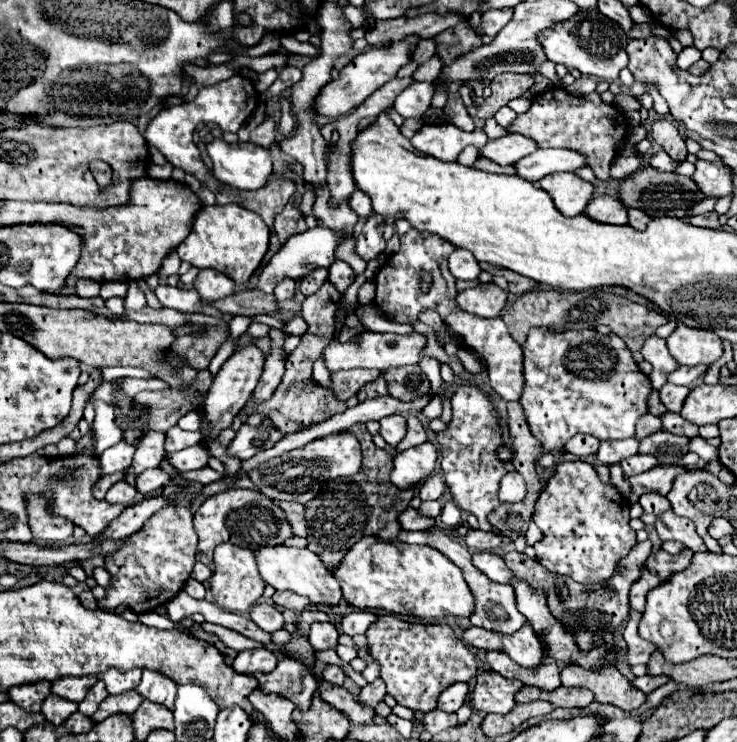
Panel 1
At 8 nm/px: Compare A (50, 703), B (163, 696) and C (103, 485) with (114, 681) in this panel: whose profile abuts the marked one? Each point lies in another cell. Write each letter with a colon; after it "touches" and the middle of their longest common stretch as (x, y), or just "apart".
A: apart
B: touches (140, 680)
C: apart

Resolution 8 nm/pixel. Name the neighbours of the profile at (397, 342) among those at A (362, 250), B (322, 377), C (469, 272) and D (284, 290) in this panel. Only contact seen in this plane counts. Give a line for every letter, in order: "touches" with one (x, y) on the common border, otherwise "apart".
A: apart
B: touches (325, 364)
C: apart
D: apart

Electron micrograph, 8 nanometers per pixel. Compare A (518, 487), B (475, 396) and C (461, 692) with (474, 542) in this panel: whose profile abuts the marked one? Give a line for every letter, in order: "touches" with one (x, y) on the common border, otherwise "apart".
A: apart
B: touches (484, 530)
C: apart

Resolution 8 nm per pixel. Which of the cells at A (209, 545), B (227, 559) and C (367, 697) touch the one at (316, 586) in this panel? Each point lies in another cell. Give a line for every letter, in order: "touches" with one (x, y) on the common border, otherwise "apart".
A: touches (268, 545)
B: touches (258, 568)
C: apart

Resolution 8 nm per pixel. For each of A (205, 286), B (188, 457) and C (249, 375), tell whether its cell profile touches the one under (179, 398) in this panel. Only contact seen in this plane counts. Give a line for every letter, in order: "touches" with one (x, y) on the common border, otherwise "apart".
A: apart
B: apart
C: touches (206, 392)

